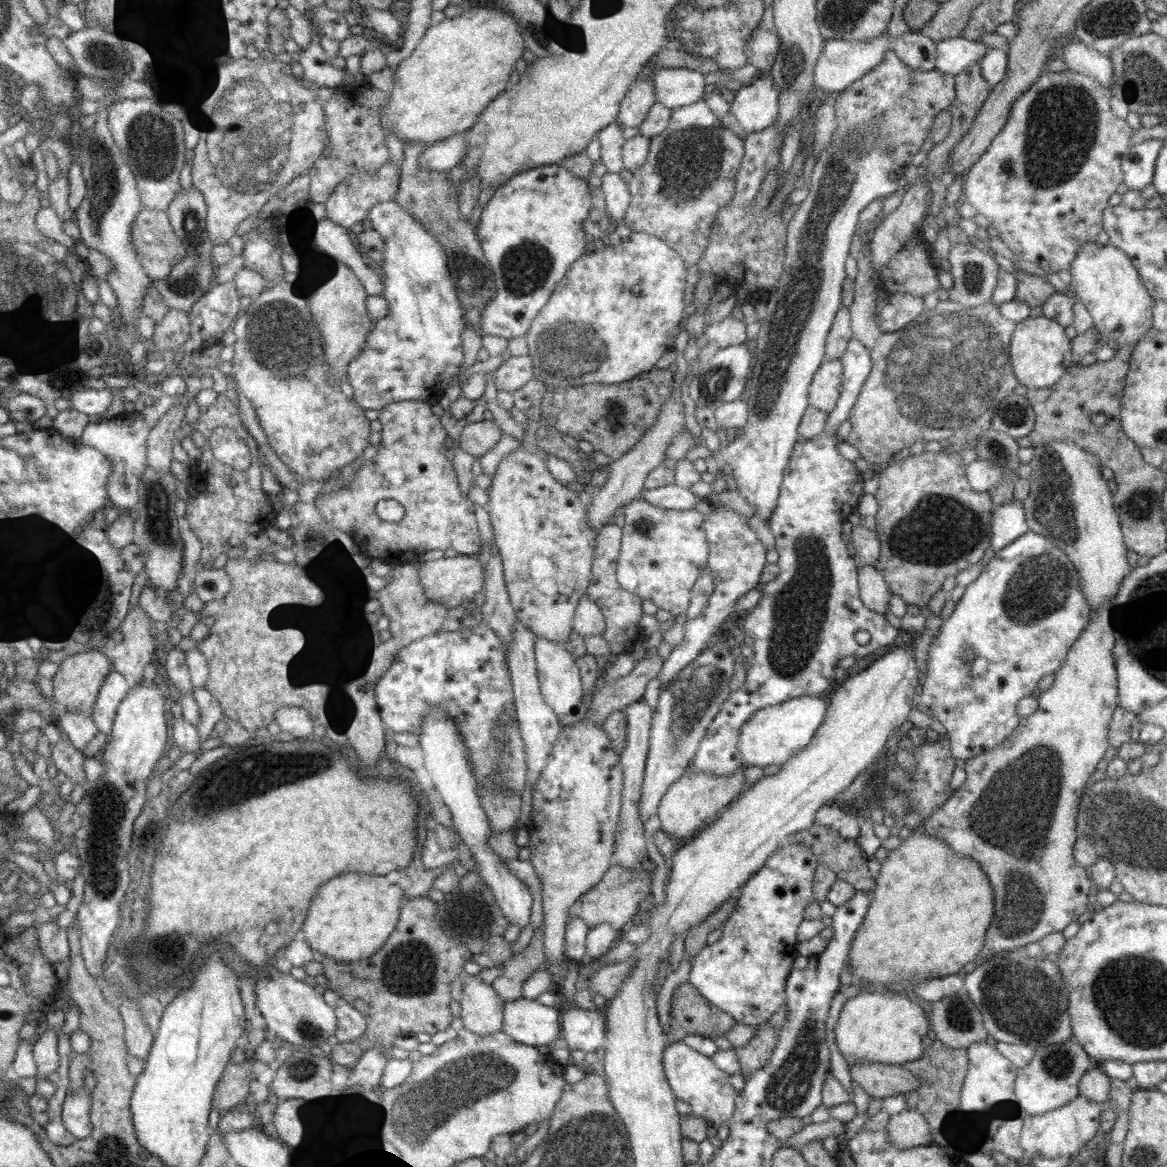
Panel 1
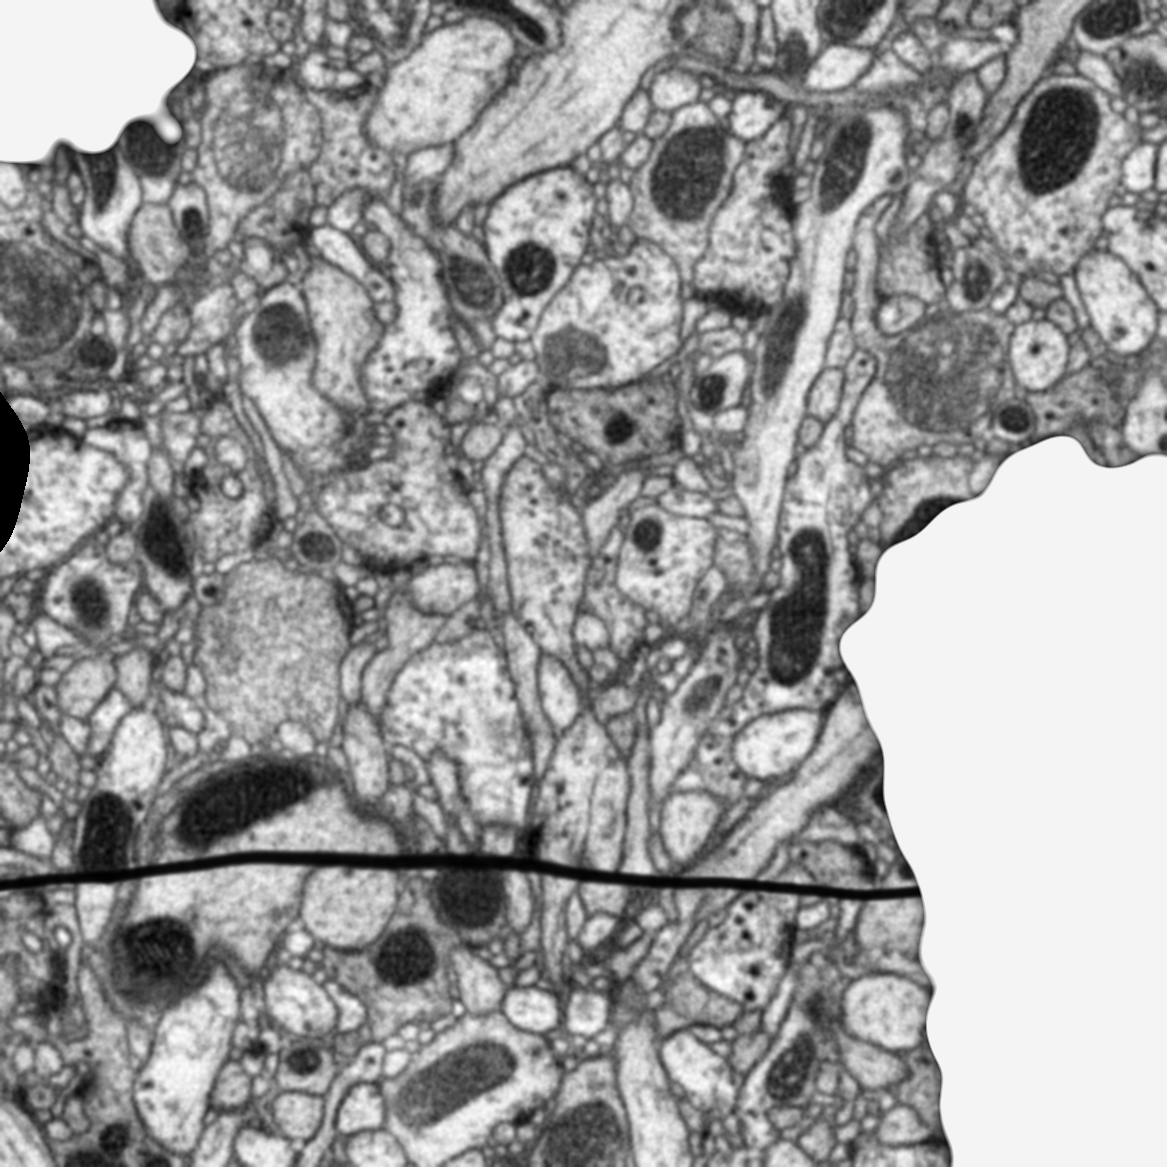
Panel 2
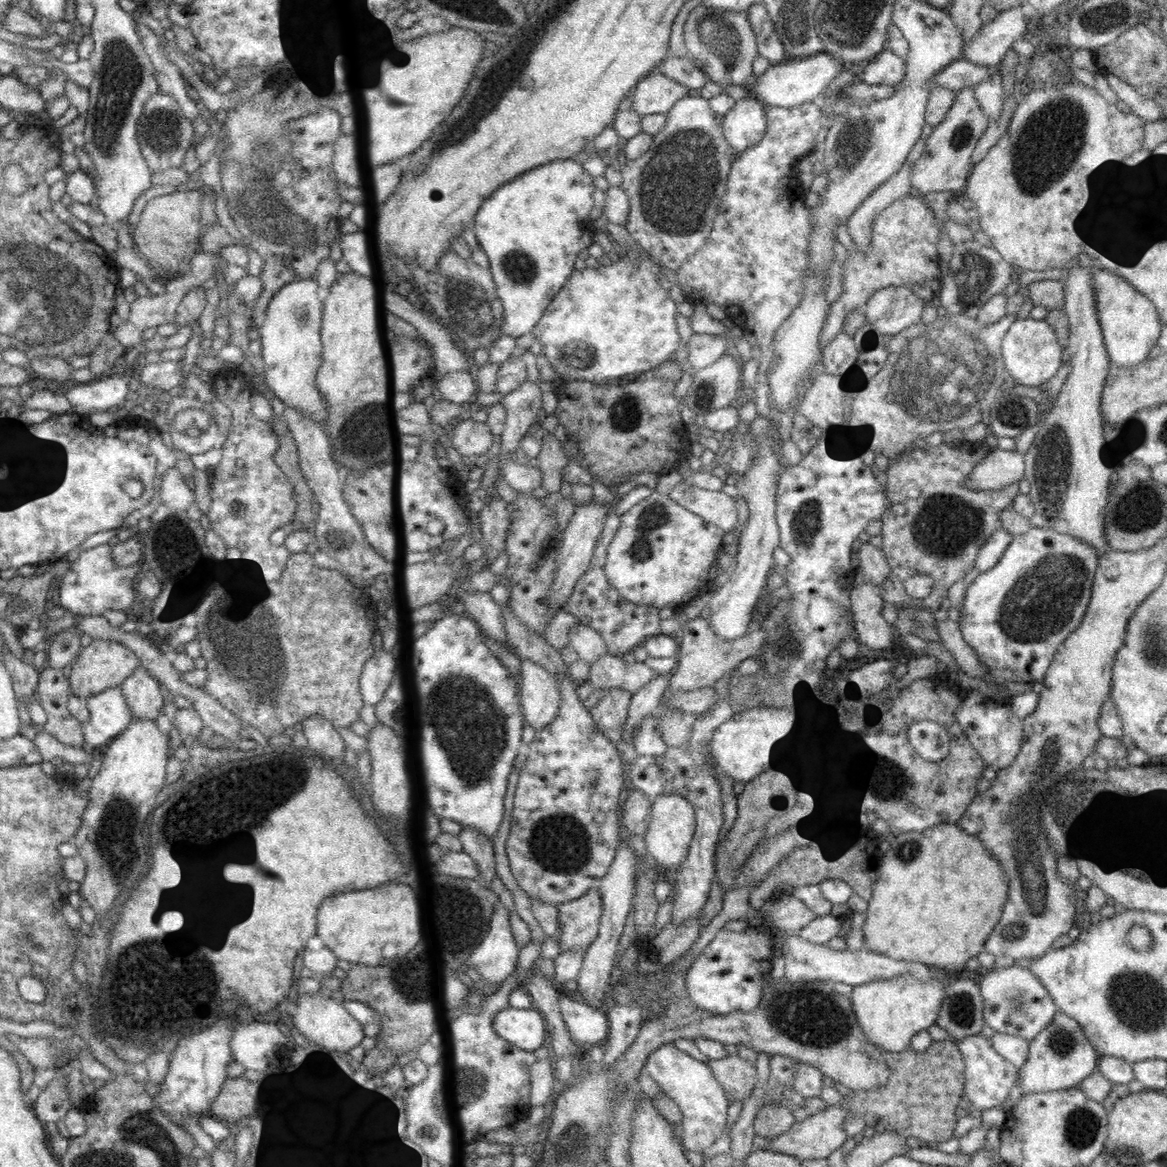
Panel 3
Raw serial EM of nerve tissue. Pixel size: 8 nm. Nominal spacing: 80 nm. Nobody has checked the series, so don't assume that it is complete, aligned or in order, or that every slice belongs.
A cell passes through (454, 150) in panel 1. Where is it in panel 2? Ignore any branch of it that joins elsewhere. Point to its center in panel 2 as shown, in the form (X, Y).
(430, 163)

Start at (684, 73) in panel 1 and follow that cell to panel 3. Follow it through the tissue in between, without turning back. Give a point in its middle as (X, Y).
(654, 96)

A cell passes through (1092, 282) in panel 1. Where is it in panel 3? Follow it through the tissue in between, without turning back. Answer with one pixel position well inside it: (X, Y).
(1128, 322)

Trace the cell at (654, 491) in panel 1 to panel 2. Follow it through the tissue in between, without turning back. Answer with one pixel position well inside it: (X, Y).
(680, 501)

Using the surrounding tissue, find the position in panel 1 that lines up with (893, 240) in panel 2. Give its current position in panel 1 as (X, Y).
(893, 238)

